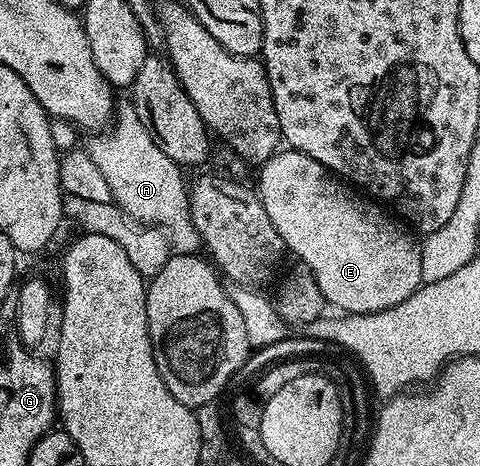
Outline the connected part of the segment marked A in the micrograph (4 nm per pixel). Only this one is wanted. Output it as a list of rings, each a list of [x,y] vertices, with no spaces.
[[[132,102],[116,108],[109,132],[95,135],[87,145],[88,155],[99,168],[115,203],[127,219],[142,226],[160,227],[168,233],[170,246],[176,253],[196,252],[201,237],[190,218],[188,186],[183,183],[182,166],[163,154],[151,139]]]

